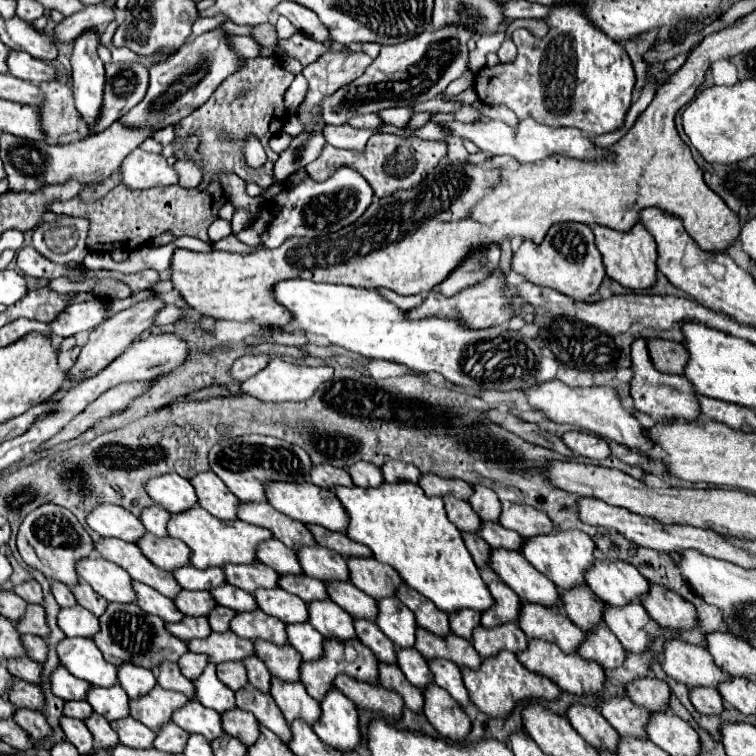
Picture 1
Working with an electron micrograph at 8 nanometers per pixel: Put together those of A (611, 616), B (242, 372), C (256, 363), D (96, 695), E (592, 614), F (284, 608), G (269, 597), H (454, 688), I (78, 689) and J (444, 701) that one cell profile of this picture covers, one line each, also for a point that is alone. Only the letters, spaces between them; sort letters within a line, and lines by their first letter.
A
B C
D
E
F G
H
I
J

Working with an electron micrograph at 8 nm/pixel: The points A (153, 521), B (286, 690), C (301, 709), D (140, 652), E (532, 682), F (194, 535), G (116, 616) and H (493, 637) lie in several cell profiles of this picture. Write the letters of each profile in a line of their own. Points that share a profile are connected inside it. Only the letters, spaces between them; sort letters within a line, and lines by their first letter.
A
B C
D G
E
F
H

